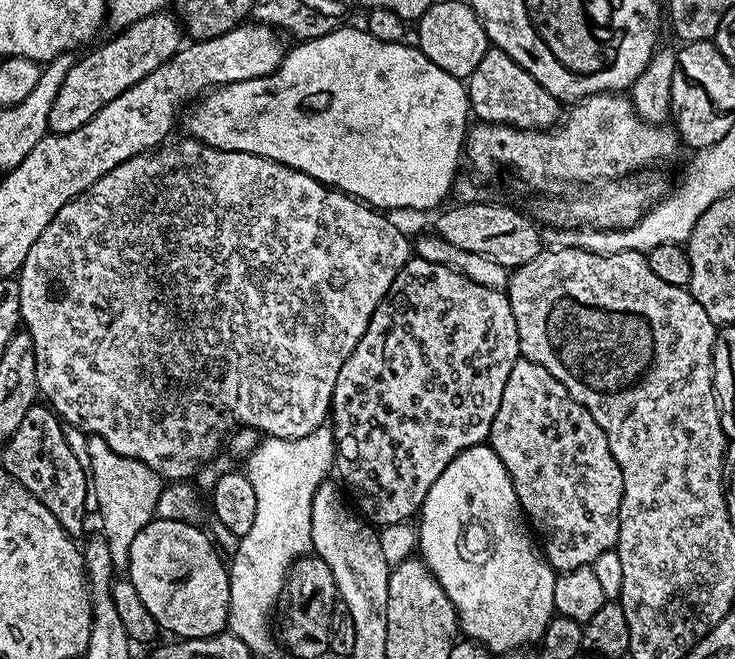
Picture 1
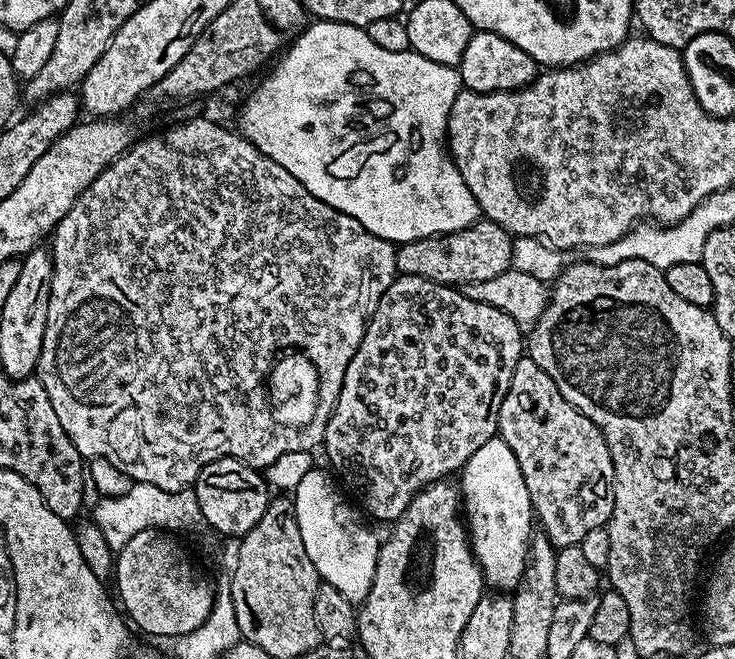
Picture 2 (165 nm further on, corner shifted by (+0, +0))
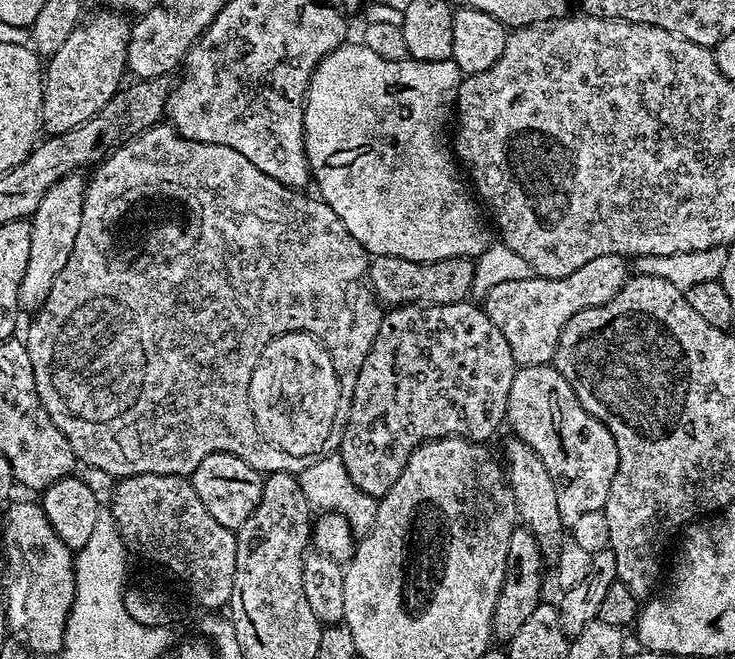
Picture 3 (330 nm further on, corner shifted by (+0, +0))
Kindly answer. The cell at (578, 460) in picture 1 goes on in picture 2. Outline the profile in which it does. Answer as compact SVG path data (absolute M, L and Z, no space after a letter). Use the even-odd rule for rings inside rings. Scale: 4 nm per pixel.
M526 354L521 355L516 364L506 398L500 407L498 436L506 442L506 446L510 446L510 450L514 450L522 478L526 478L526 490L530 490L535 519L557 550L580 544L590 530L607 525L614 506L614 462L610 458L606 438L599 426L586 418L586 414L562 398L562 390L558 390L550 374L546 374L546 370L542 370Z

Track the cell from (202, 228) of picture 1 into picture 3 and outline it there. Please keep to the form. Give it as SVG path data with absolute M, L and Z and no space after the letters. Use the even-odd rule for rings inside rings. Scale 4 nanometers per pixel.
M161 122L154 128L148 128L140 133L139 136L129 140L128 143L120 145L119 148L104 157L96 170L97 172L93 174L92 180L90 176L84 189L82 226L78 226L78 239L74 241L74 250L70 250L70 258L66 262L66 266L62 266L62 274L58 274L58 278L54 278L54 286L50 290L50 298L46 298L46 302L40 307L40 311L31 317L32 325L28 328L28 336L26 335L28 353L30 354L30 366L34 370L34 382L38 390L38 398L42 402L46 414L50 414L54 426L58 426L58 430L62 430L62 434L66 434L77 461L106 470L114 478L137 476L138 474L166 474L167 476L188 478L191 477L192 471L198 466L198 462L202 462L202 458L206 458L210 454L218 454L219 452L234 454L238 458L242 458L242 462L246 462L255 472L261 474L287 471L290 466L288 460L278 458L278 454L272 452L270 445L264 440L262 434L259 433L254 415L251 414L251 410L248 408L248 387L250 386L251 375L254 373L254 366L257 365L263 348L275 336L286 334L287 332L308 332L316 340L320 341L322 347L329 352L330 362L333 363L333 368L337 374L337 382L340 384L340 393L350 392L354 394L354 386L358 382L358 374L362 370L362 362L366 362L366 354L370 354L370 346L374 346L374 338L378 334L378 326L380 325L382 315L381 305L376 297L372 295L372 290L368 287L366 279L370 254L360 245L358 238L354 238L354 234L350 234L350 230L346 230L342 218L338 218L338 214L334 214L334 210L330 210L330 206L324 203L323 200L315 195L312 195L313 197L304 196L308 194L295 188L288 188L282 182L270 178L270 174L262 174L262 170L258 170L258 166L254 166L254 162L250 162L250 158L242 158L242 154L238 154L238 150L234 150L230 146L218 146L217 144L187 140L179 136L176 133L176 129L167 122Z

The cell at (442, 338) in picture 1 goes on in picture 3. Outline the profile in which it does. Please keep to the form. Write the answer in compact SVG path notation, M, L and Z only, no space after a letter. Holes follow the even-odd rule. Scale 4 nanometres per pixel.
M472 302L463 304L401 304L392 306L381 315L378 334L374 338L374 346L370 346L370 354L366 354L366 362L362 362L362 370L358 374L358 382L354 386L353 402L349 406L348 421L342 434L338 453L346 466L350 481L359 491L377 498L384 496L398 482L398 474L406 466L410 454L419 444L427 440L445 440L448 436L460 436L464 440L488 442L488 439L505 423L508 415L508 399L510 398L510 382L514 382L514 374L518 365L514 354L510 354L510 342L502 338L502 330L490 322L484 313L483 307L472 305Z

